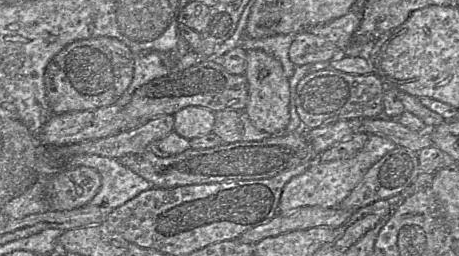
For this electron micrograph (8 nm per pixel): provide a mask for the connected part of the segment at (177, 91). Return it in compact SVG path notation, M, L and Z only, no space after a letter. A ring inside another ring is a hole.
M200 59L193 66L176 73L170 73L139 87L130 102L123 107L122 130L136 129L148 121L163 116L174 115L188 106L205 107L214 113L222 110L243 111L248 103L248 82L244 74L229 73L219 59Z

